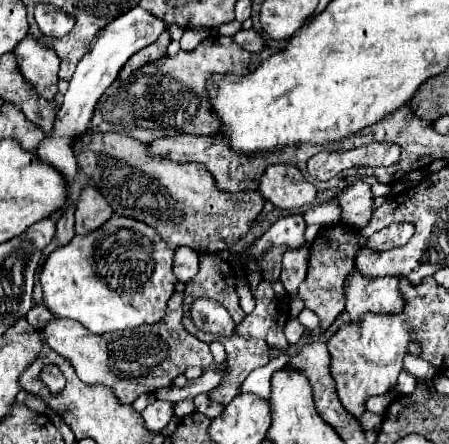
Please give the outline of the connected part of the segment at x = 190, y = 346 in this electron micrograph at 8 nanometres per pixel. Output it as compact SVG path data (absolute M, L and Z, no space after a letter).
M176 291L166 305L164 319L154 325L94 335L72 319L50 319L42 329L42 337L58 355L72 363L80 381L86 385L110 387L118 401L126 405L142 393L154 393L160 387L172 385L172 379L188 367L210 367L212 353L208 345L188 335L182 325L182 297L182 291Z

